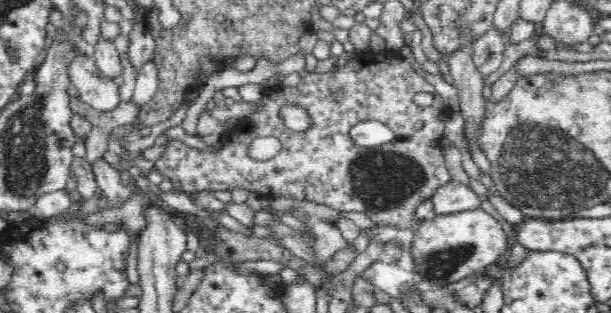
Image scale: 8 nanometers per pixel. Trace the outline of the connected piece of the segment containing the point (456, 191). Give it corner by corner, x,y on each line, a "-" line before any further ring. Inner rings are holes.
450,180
445,186
439,187
436,193
431,197
433,202
432,214
447,214
461,212
462,210
471,210
480,208
480,197
468,186
455,180

